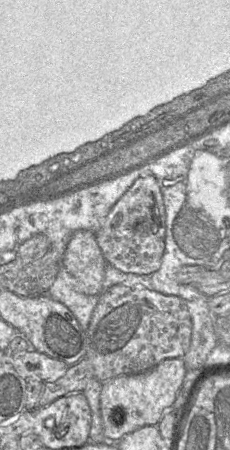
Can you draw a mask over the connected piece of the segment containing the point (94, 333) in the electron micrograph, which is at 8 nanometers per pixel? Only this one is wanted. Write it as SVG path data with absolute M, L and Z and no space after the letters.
M114 285L100 294L98 305L96 306L91 323L87 329L87 356L93 368L94 376L102 383L122 375L138 374L154 368L156 365L170 358L183 358L188 352L191 343L192 320L186 302L178 296L169 296L159 293L150 287L129 287L125 285Z

